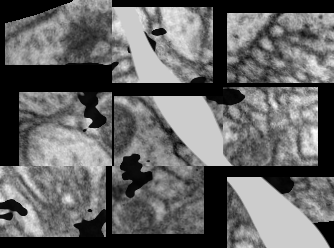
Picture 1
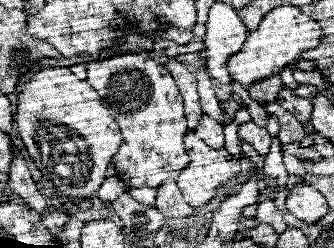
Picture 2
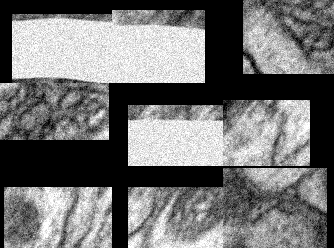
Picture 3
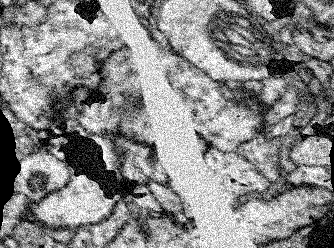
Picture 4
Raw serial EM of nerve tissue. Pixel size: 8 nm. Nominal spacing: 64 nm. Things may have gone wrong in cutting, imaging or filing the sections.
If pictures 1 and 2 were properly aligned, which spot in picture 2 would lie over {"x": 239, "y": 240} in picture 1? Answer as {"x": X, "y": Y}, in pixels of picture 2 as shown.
{"x": 204, "y": 243}

